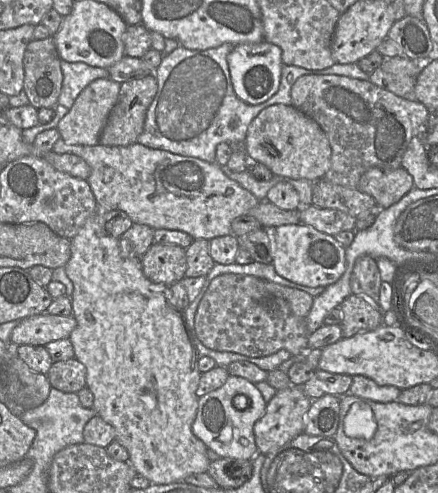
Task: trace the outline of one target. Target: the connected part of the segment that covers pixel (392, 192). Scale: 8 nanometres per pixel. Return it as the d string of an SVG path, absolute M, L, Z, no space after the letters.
M402 167L394 170L371 168L358 184L358 189L372 196L380 209L397 203L413 187L413 177Z

